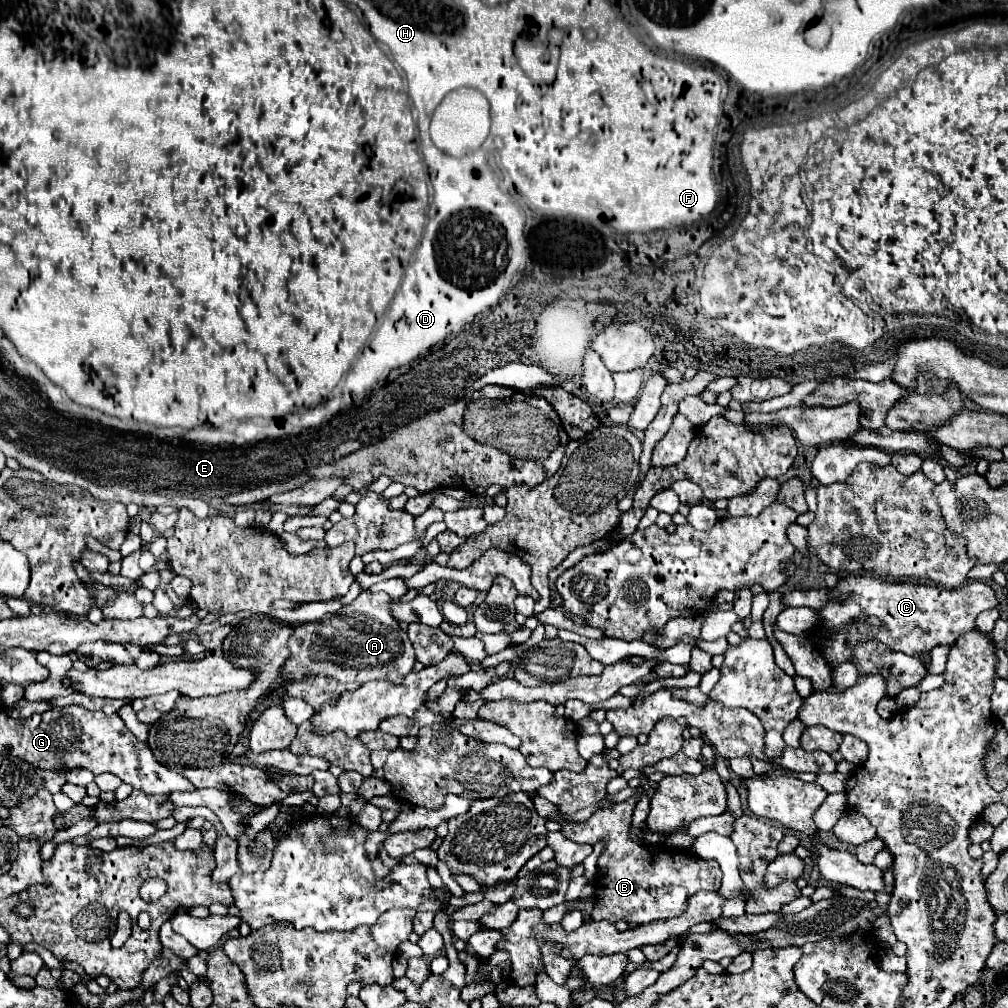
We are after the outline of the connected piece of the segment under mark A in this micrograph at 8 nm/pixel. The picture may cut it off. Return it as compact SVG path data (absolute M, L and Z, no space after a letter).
M364 590L340 612L298 626L288 640L290 656L284 662L276 684L290 698L302 698L318 712L326 702L334 702L342 692L354 690L368 680L390 678L390 682L400 682L412 672L416 658L406 632L390 616L388 602L388 594Z

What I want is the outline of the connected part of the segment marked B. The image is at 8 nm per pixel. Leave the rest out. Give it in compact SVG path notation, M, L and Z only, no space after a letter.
M642 788L620 804L612 808L600 808L590 820L582 824L568 822L560 808L538 794L534 794L534 808L544 820L554 820L562 826L562 834L572 842L596 844L604 842L604 848L598 856L598 872L594 878L596 906L592 910L592 920L608 922L636 922L646 924L660 918L676 918L688 908L688 898L700 890L714 892L720 888L722 872L716 860L702 860L688 850L664 850L658 852L658 846L648 846L644 842L630 840L632 812L642 796Z

